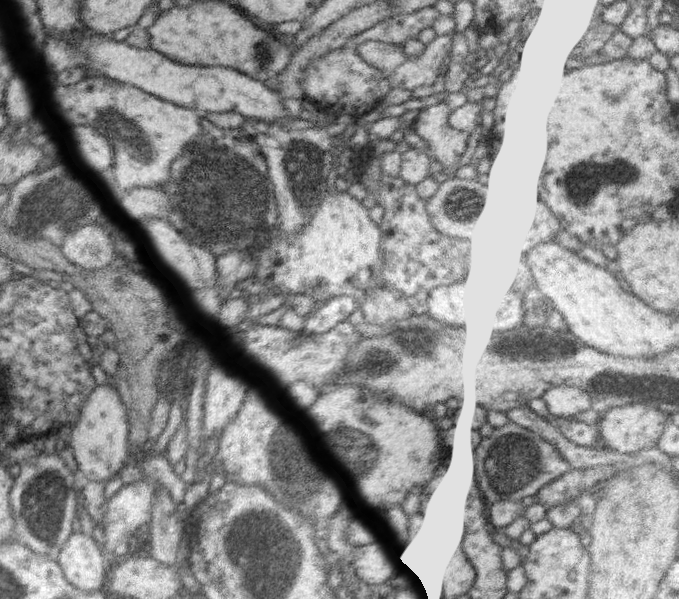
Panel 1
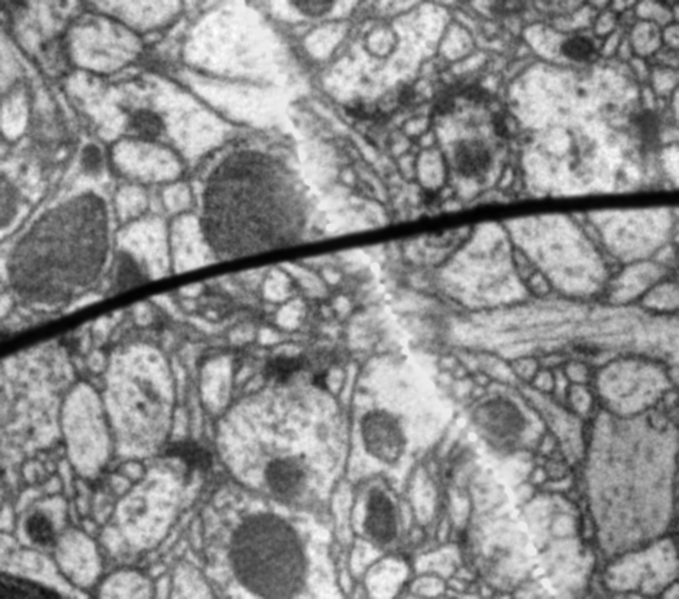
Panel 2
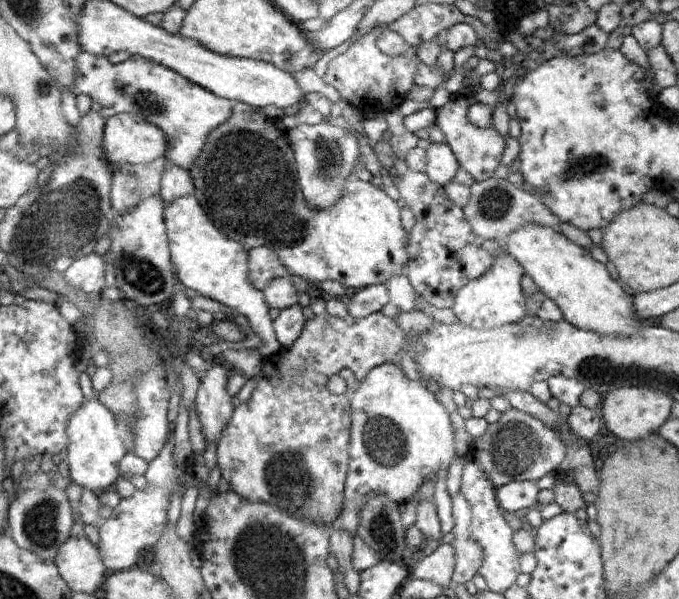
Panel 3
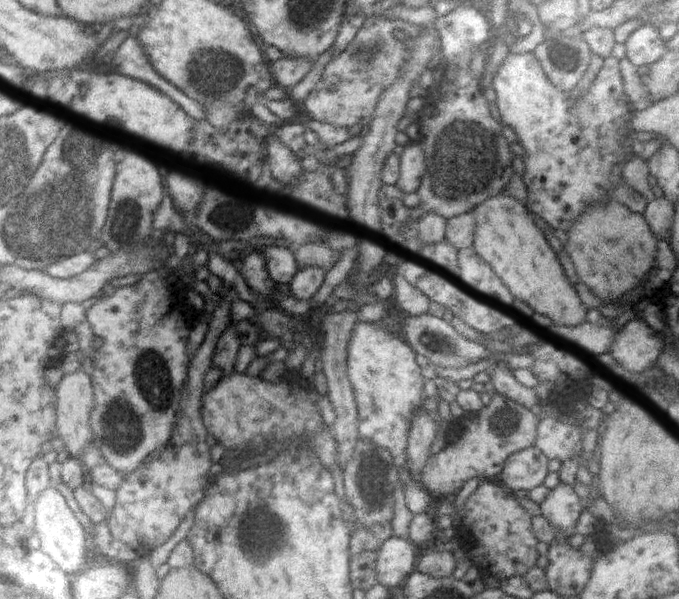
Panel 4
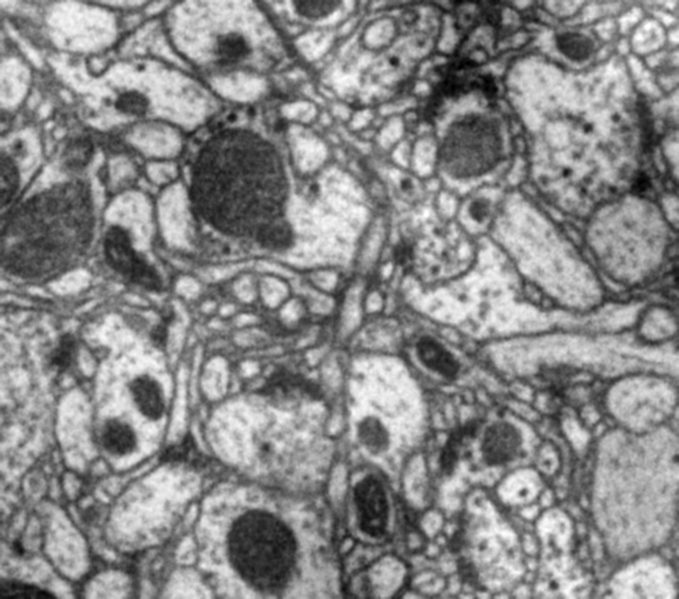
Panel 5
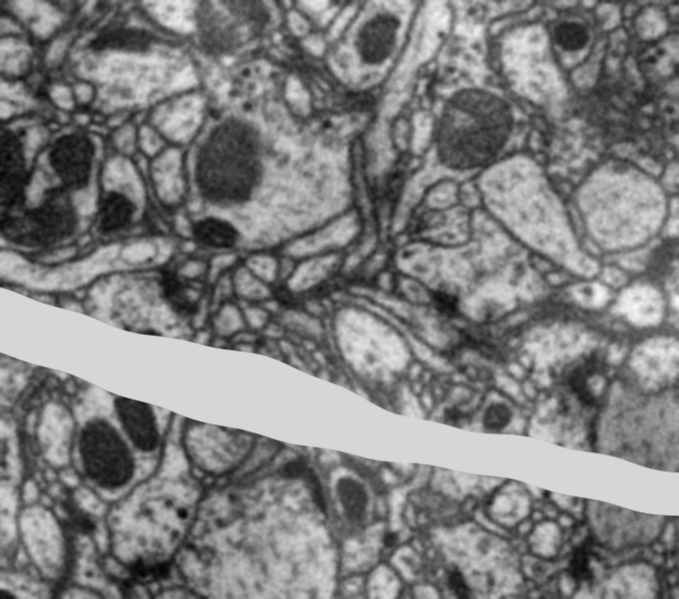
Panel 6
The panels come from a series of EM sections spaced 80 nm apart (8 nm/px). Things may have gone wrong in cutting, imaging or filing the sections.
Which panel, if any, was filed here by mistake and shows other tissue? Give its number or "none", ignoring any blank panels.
none

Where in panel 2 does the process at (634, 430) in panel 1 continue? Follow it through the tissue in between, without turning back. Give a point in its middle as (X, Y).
(629, 387)

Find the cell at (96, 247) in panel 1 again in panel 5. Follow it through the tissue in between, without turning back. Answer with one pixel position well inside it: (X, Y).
(68, 285)

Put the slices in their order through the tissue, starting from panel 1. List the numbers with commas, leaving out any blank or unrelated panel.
1, 3, 2, 5, 4, 6

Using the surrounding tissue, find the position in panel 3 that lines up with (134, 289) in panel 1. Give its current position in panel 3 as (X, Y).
(127, 313)

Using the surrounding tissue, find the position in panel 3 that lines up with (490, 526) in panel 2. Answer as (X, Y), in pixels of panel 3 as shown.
(486, 530)

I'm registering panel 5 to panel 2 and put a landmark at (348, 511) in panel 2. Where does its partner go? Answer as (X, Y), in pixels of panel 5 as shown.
(346, 513)

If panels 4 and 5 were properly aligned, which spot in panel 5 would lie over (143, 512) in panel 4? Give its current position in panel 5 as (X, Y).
(140, 518)

